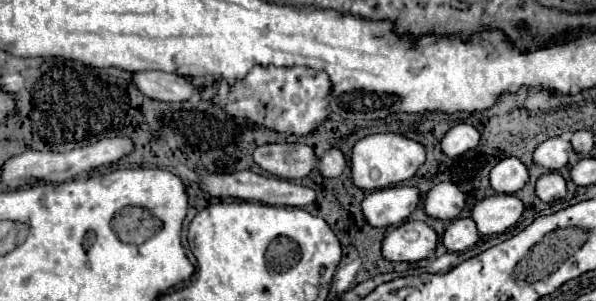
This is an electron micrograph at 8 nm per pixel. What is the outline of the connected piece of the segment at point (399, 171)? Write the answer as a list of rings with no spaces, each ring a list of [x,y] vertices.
[[[377,133],[363,137],[355,143],[351,151],[351,177],[355,187],[373,191],[373,189],[385,189],[391,185],[399,185],[407,179],[411,179],[417,169],[425,163],[425,149],[417,141],[405,139],[397,133]]]

